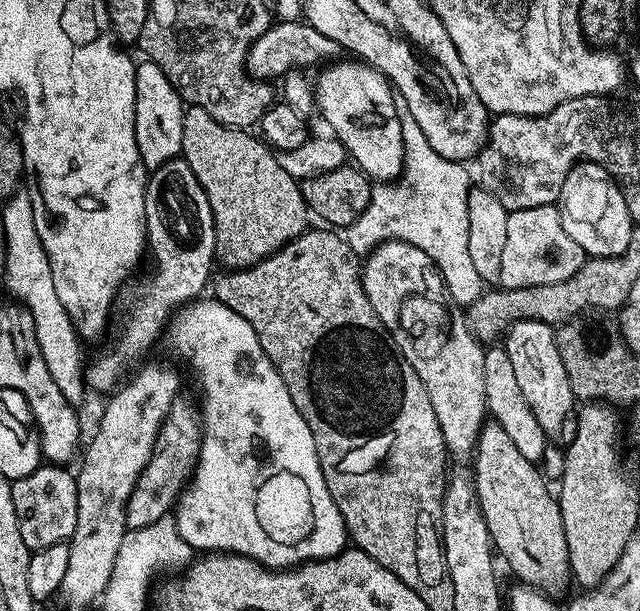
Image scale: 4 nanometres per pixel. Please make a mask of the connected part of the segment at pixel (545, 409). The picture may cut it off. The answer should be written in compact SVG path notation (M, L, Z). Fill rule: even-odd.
M524 319L505 332L503 346L507 357L511 357L511 366L523 393L523 401L531 405L535 421L539 421L546 436L559 434L564 429L565 422L568 419L570 422L574 414L575 396L571 389L571 381L567 381L567 369L563 369L563 357L559 357L554 328L543 321Z

